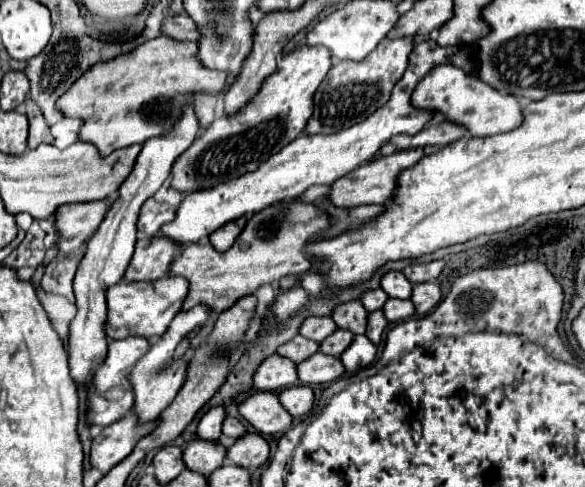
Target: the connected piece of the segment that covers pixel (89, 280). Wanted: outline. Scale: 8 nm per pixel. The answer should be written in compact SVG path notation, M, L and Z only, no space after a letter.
M184 107L184 115L182 115L182 119L174 125L174 131L170 131L170 135L166 135L166 137L162 137L162 139L148 139L148 141L144 143L144 147L142 147L142 151L140 151L140 155L138 155L138 159L136 159L136 165L134 165L132 175L122 183L122 187L120 187L120 191L118 191L118 193L120 193L118 199L112 203L110 211L106 213L106 219L104 219L102 225L100 225L100 233L96 231L96 233L90 237L88 245L86 245L86 255L82 257L82 261L80 261L80 265L78 265L78 271L76 271L76 277L74 277L74 295L76 295L78 313L76 313L76 317L72 319L72 323L70 323L70 341L68 341L68 345L70 345L68 365L70 365L70 371L72 371L70 375L72 375L72 379L74 379L76 383L88 385L86 375L92 373L98 365L102 365L102 359L106 359L106 351L108 351L106 335L104 335L106 289L108 289L110 285L122 281L122 275L124 275L124 271L126 271L126 267L128 267L128 263L130 263L130 259L132 259L134 245L136 245L136 233L138 233L138 229L136 229L138 211L140 211L140 207L144 205L144 201L146 201L148 197L152 197L152 195L160 189L160 185L170 177L170 171L172 171L174 161L178 159L178 155L182 155L182 151L186 151L186 149L192 145L192 141L194 141L196 137L198 137L198 121L194 119L194 111L190 111L190 107Z

